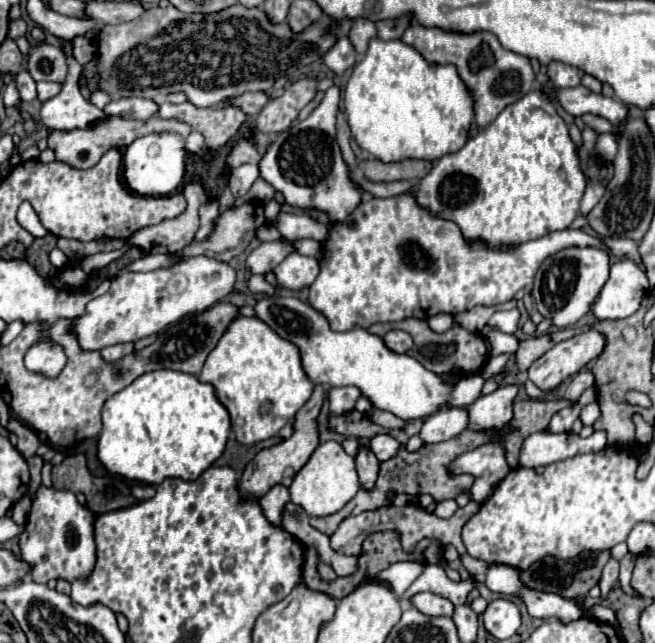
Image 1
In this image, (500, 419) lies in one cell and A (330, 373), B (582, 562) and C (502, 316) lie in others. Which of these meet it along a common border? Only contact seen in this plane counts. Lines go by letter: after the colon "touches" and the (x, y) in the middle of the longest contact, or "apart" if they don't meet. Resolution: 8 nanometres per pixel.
A: touches (475, 401)
B: apart
C: apart

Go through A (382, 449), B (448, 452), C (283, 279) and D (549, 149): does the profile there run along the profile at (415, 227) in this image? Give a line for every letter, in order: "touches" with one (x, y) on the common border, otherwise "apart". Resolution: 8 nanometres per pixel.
A: apart
B: apart
C: touches (316, 276)
D: touches (460, 228)

